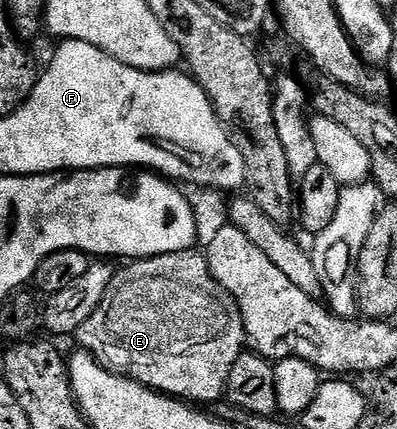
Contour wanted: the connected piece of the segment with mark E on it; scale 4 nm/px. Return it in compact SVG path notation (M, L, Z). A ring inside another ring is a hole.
M193 249L182 253L155 255L149 259L137 259L121 266L124 268L121 271L119 268L113 274L110 285L106 285L106 297L102 297L102 305L98 305L98 309L94 309L94 313L90 313L86 325L82 325L76 331L74 339L75 342L80 342L77 344L83 350L89 351L103 367L108 368L109 371L115 371L117 375L127 375L129 379L136 379L139 383L143 383L144 386L150 387L154 391L173 396L181 401L187 401L192 405L204 405L200 403L215 405L225 398L230 369L234 369L234 361L238 361L238 357L245 354L246 336L238 301L223 285L216 281L208 268L207 258L201 252L199 255L198 252L199 250Z

